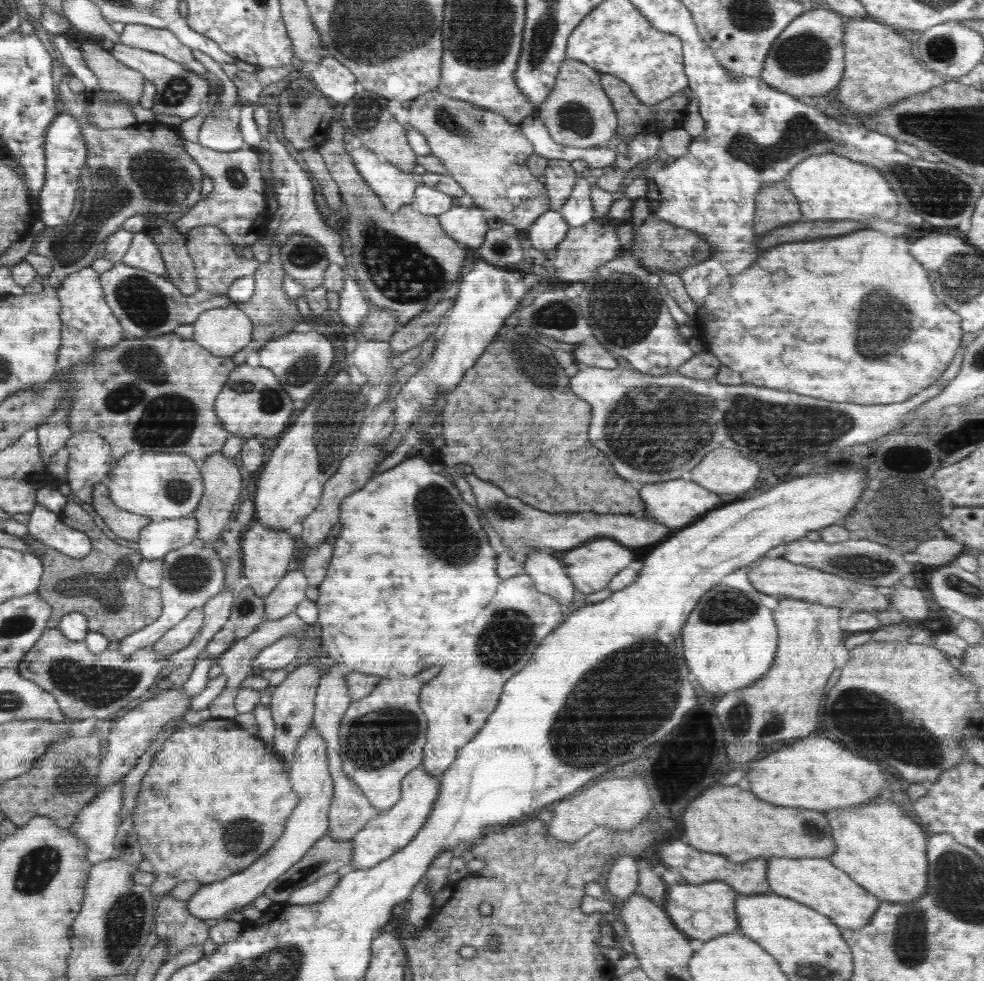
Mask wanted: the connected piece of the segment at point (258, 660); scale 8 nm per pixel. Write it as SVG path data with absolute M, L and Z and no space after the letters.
M283 636L279 641L261 650L253 662L253 669L262 669L267 673L278 668L291 668L301 642L292 636Z

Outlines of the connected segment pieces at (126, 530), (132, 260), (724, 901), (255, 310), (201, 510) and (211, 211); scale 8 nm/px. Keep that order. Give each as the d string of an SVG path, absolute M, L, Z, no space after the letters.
M104 482L93 486L91 504L106 526L118 537L123 538L126 543L131 541L136 543L140 532L152 522L151 518L147 516L126 512L118 508L110 500L108 487Z
M135 232L130 249L122 258L122 264L137 267L156 275L165 275L165 262L154 242L153 236L144 232Z
M710 881L699 885L678 884L669 887L664 909L678 930L681 930L694 943L705 943L721 934L738 931L739 924L735 913L735 900L741 893L736 892L724 881Z
M270 243L270 259L266 263L260 264L257 271L252 275L255 281L255 290L252 296L246 301L236 303L236 308L242 310L253 325L252 340L242 349L231 355L237 366L245 363L246 357L250 352L258 351L265 346L265 343L272 338L276 332L292 332L294 327L298 325L298 317L301 316L296 304L294 304L289 296L282 290L282 277L284 270L280 261L280 247L278 243Z
M221 451L214 452L210 456L204 458L204 466L202 467L202 474L205 475L205 494L202 497L201 505L194 509L193 517L198 522L198 533L196 533L195 540L201 544L214 544L226 527L232 506L236 504L238 496L240 496L240 482L242 476L238 474L238 468L234 466L234 460L228 459L222 455Z
M182 136L181 143L187 153L198 162L202 170L213 180L213 190L205 199L198 201L192 209L173 222L174 229L179 231L182 237L186 237L195 226L206 226L207 224L218 226L220 230L229 234L229 238L234 240L234 245L238 245L240 248L252 247L252 244L256 244L256 240L264 239L264 234L267 234L266 220L268 218L264 218L267 202L264 202L264 182L262 182L262 174L260 174L258 152L244 147L232 152L220 152L206 148L200 143L184 140Z

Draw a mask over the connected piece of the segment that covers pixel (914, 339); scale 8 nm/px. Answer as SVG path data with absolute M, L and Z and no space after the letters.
M860 229L858 232L834 236L834 238L810 240L810 242L786 242L786 244L774 246L768 252L764 252L754 264L750 264L748 270L740 272L738 276L730 276L724 282L718 282L718 286L714 286L714 290L710 291L705 298L702 306L704 312L697 312L695 330L699 334L696 337L705 347L704 349L712 353L722 365L738 372L745 384L796 392L803 396L814 396L814 398L824 398L824 400L839 403L874 405L904 402L941 378L948 364L952 362L964 333L958 314L954 314L934 296L932 284L928 280L928 272L908 252L909 244L910 240L904 240L904 238L888 237L874 229Z

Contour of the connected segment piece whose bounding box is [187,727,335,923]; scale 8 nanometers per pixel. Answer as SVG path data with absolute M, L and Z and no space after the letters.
M314 727L310 728L306 736L302 736L298 742L290 778L290 786L293 786L293 791L298 795L300 802L287 820L285 832L282 833L281 838L265 856L258 858L258 862L247 870L237 872L225 880L202 885L187 902L187 911L194 918L213 923L224 919L227 913L242 910L246 904L251 904L255 898L262 895L274 880L297 865L302 857L327 834L335 782L329 769L329 754L326 754L325 738L322 738Z

